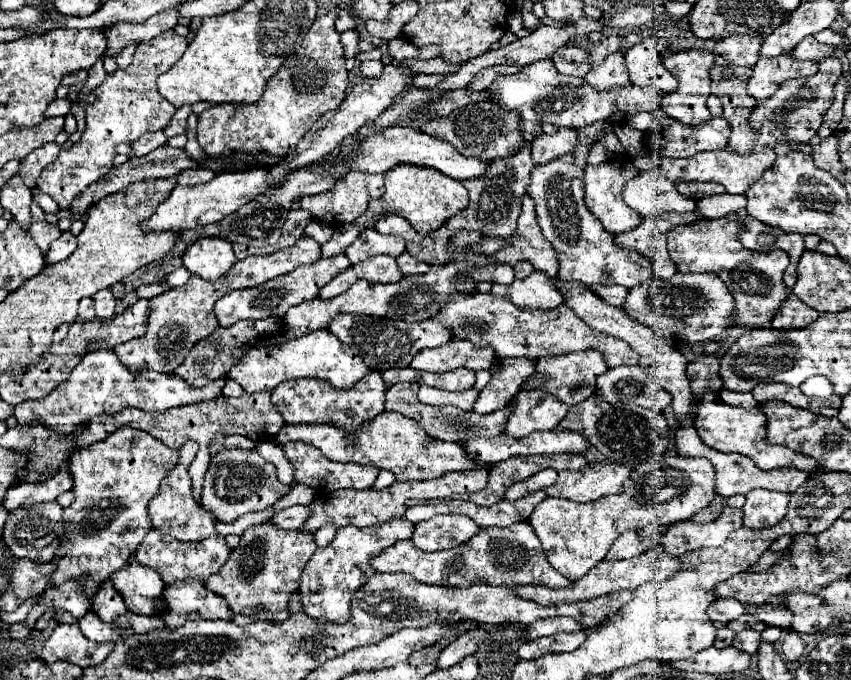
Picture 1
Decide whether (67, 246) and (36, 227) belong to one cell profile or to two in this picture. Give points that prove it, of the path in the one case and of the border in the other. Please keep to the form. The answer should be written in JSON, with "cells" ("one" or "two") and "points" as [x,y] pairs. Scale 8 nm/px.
{"cells":"two","points":[[44,255],[48,252],[51,242],[54,242],[55,240],[57,240],[57,238],[59,238],[59,236],[62,236],[62,232]]}

